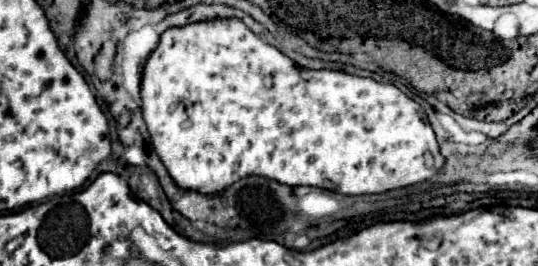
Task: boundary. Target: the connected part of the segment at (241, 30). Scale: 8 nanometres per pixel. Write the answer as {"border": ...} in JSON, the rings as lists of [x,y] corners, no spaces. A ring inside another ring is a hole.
{"border":[[[210,18],[200,22],[188,22],[184,26],[172,26],[162,32],[158,46],[152,50],[148,60],[142,68],[142,82],[140,82],[140,96],[142,96],[142,116],[146,120],[148,132],[152,136],[152,144],[156,154],[160,156],[162,164],[166,166],[168,174],[172,176],[174,184],[178,188],[190,188],[192,192],[202,192],[206,196],[214,196],[222,192],[222,188],[228,188],[230,184],[246,178],[246,176],[264,176],[270,180],[278,180],[286,186],[314,186],[346,196],[356,194],[382,194],[388,190],[398,190],[406,186],[414,186],[420,182],[426,182],[434,178],[442,166],[444,156],[440,154],[434,130],[426,118],[424,108],[408,98],[402,90],[398,90],[394,84],[382,84],[372,78],[360,78],[346,72],[336,70],[310,70],[296,66],[288,56],[284,56],[278,50],[272,50],[270,44],[262,42],[244,22],[238,18]],[[266,76],[274,76],[274,82],[270,88],[264,86]]]}

